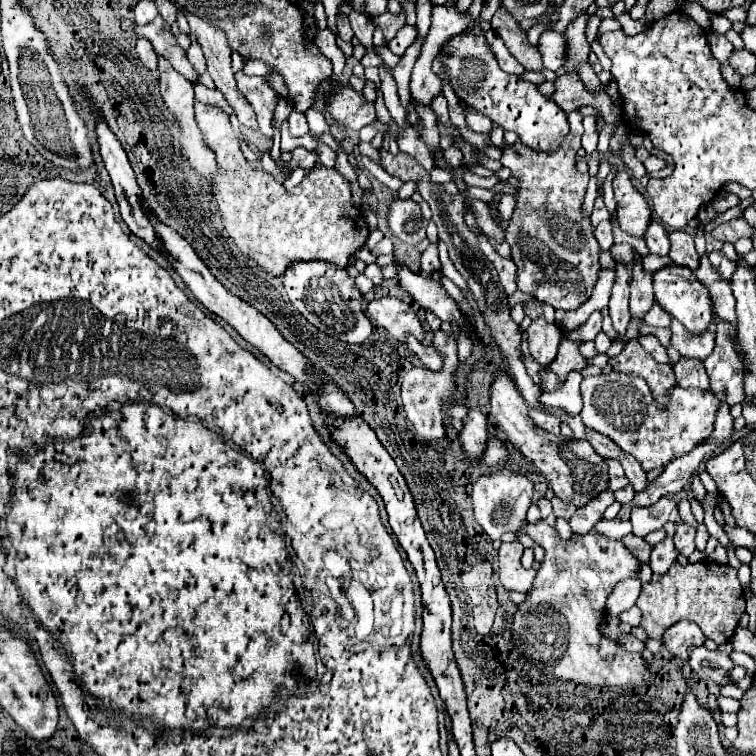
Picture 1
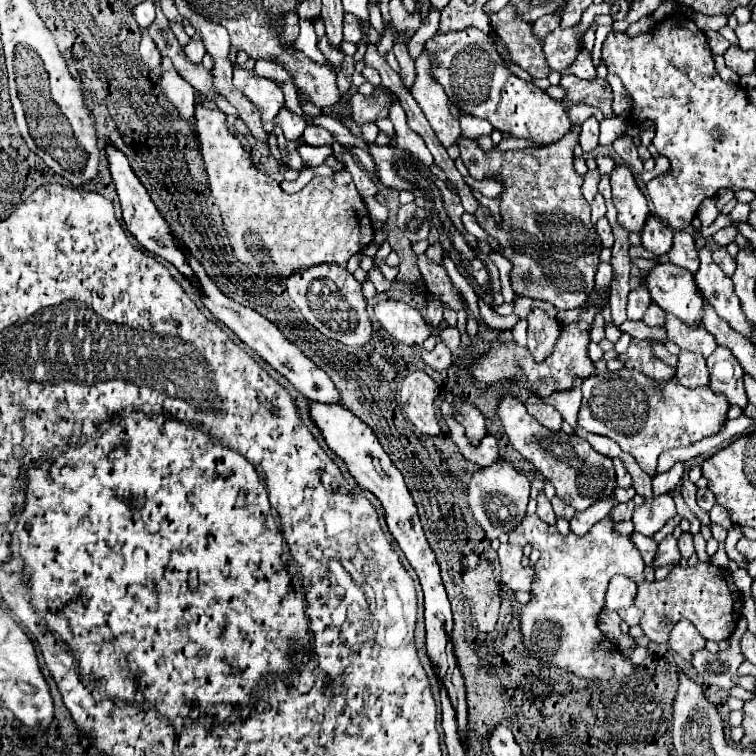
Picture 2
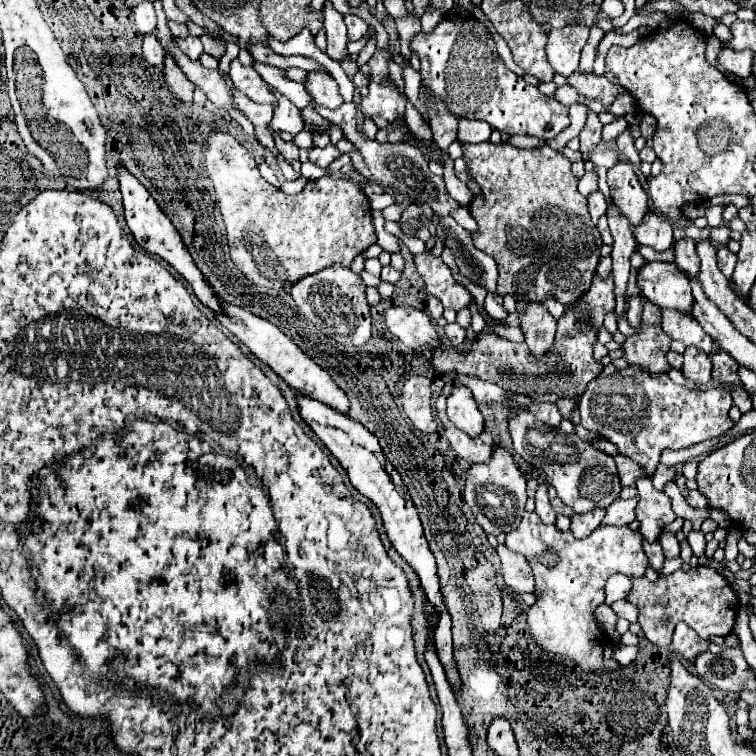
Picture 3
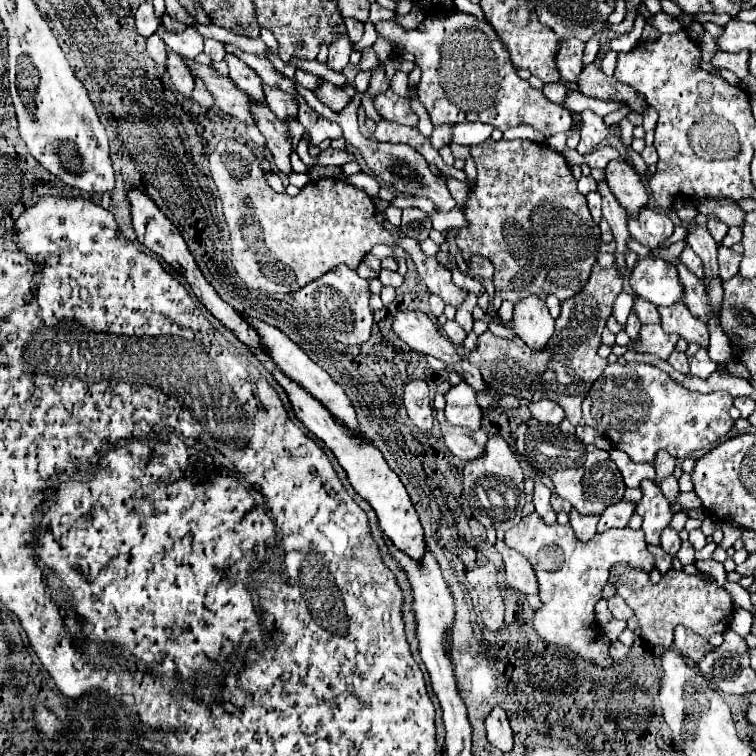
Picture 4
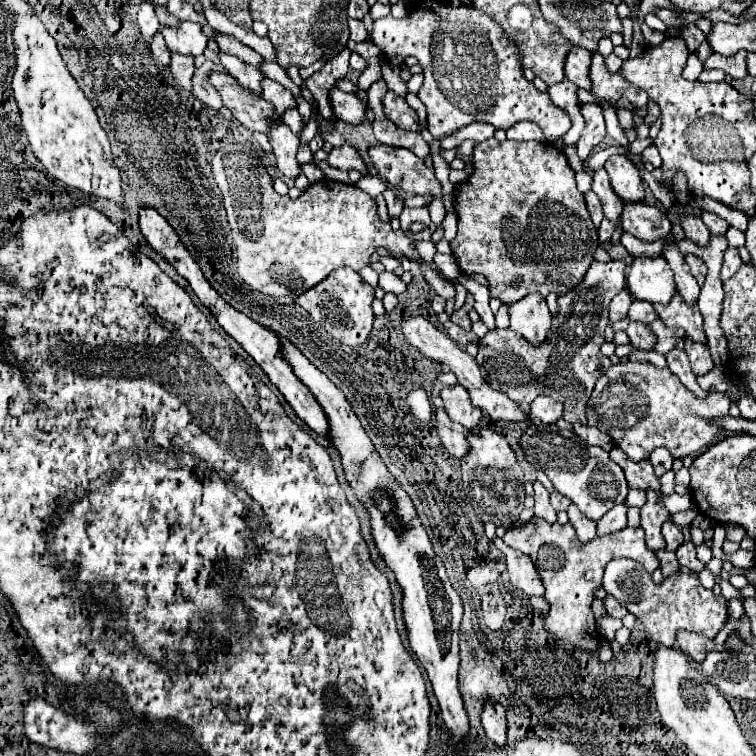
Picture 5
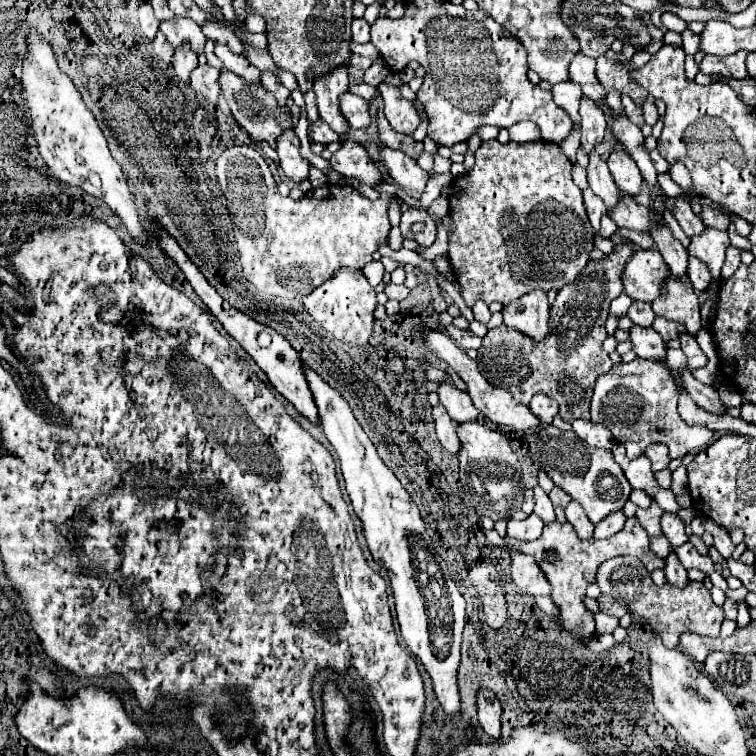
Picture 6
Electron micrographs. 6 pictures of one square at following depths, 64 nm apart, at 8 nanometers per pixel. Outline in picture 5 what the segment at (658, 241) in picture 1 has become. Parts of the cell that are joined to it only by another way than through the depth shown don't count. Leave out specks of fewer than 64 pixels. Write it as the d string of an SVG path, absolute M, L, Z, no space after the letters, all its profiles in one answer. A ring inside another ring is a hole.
M644 202L624 204L620 220L624 232L630 232L642 242L656 242L672 232L672 222L668 220L668 216L662 210Z

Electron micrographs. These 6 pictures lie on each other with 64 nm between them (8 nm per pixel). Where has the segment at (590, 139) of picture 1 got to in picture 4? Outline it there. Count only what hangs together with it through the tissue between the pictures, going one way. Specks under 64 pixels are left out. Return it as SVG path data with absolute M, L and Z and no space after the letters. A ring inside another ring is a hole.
M590 110L582 112L582 130L580 130L580 144L578 144L578 152L580 154L588 154L592 152L604 138L608 136L608 128L604 126L602 118L596 116Z

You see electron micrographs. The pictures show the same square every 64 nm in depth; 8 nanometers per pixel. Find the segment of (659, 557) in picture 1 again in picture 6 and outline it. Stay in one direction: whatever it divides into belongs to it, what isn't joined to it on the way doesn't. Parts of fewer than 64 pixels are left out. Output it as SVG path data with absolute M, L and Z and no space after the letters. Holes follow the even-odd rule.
M666 512L662 516L662 532L668 538L668 542L672 544L672 548L678 548L688 540L682 520L676 514L670 514L670 512Z

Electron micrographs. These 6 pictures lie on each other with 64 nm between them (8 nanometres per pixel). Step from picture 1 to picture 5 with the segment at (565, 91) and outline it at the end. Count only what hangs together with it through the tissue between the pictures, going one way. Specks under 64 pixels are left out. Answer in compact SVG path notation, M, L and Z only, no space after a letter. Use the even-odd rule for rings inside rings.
M596 54L592 58L592 90L590 94L594 98L604 98L608 102L616 102L620 98L628 98L636 110L642 110L648 106L648 96L644 90L636 88L634 84L626 82L620 74L612 74L604 66L604 58Z

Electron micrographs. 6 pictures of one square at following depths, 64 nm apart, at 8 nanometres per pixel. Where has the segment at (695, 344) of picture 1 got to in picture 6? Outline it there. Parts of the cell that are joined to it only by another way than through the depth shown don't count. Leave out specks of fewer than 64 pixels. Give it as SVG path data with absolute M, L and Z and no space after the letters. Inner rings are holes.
M670 276L666 280L666 290L668 290L668 294L664 298L658 298L652 302L656 316L684 324L688 334L698 336L698 332L702 328L702 324L698 326L698 320L700 320L698 296L694 294L688 278L678 280L678 278Z

